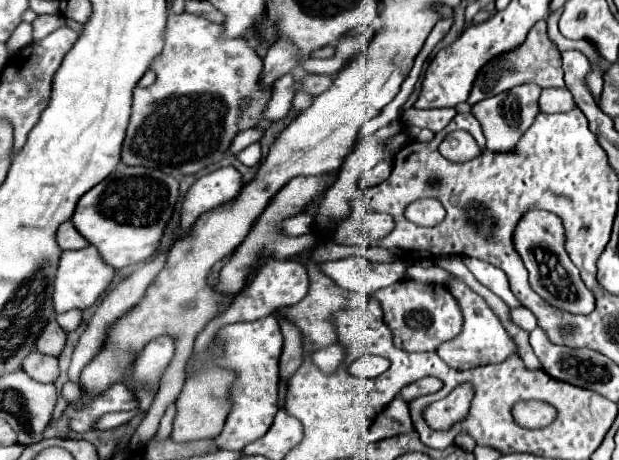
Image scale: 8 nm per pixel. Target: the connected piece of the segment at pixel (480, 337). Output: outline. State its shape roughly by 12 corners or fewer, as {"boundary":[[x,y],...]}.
{"boundary":[[445,281],[463,329],[437,353],[453,369],[501,363],[515,343],[489,305]]}

